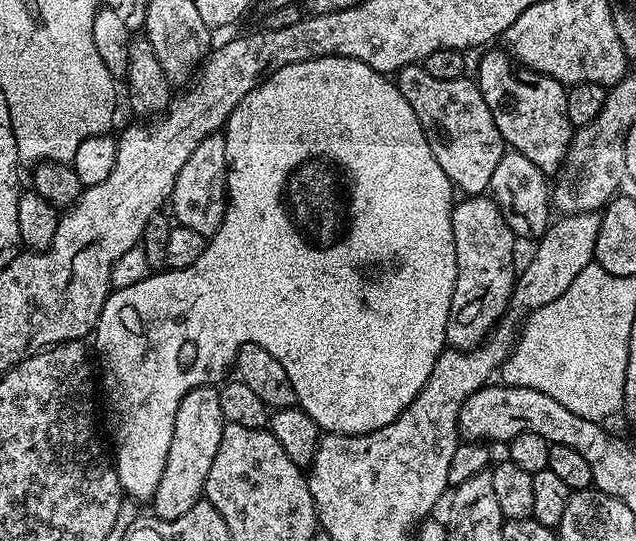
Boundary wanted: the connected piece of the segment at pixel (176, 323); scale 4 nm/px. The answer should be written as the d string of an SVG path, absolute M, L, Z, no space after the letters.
M315 57L302 63L290 63L278 71L274 71L259 85L255 85L243 99L234 107L234 111L228 116L228 124L224 126L224 138L226 139L226 163L228 164L228 200L224 207L224 218L218 227L218 231L207 238L202 255L194 259L190 267L181 269L165 268L163 271L153 272L144 277L138 283L130 287L121 289L113 288L109 292L106 303L102 307L100 317L96 320L94 338L96 337L96 349L100 352L100 365L98 361L98 381L104 384L104 397L108 400L108 405L112 408L112 441L116 444L116 457L114 453L114 464L116 474L120 480L120 488L125 494L128 493L137 502L147 502L154 495L158 487L158 479L162 479L162 467L166 467L166 455L170 451L170 439L174 439L174 415L178 415L178 403L194 387L203 385L216 385L225 380L224 372L233 368L236 360L236 353L246 343L254 343L258 347L266 347L282 367L286 367L286 375L290 375L290 383L294 383L294 395L296 405L316 423L324 433L341 433L342 435L362 435L363 433L373 433L398 419L406 407L422 391L426 379L434 371L434 363L440 358L441 353L446 348L448 336L446 335L446 323L448 322L448 312L450 311L450 299L454 299L454 283L456 282L456 252L454 251L454 227L452 226L452 206L454 204L454 186L452 180L438 167L438 159L434 159L434 151L430 151L430 143L422 131L422 123L418 123L418 115L414 115L414 107L406 103L402 91L398 91L395 80L389 79L385 74L374 71L366 67L358 59L349 57Z

